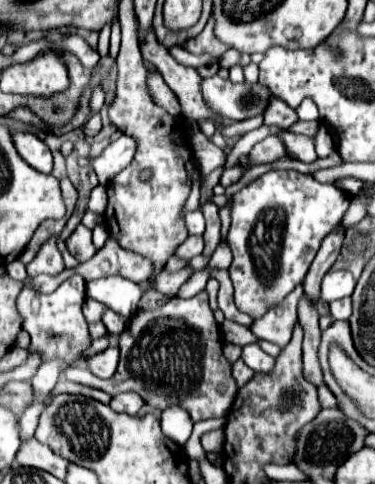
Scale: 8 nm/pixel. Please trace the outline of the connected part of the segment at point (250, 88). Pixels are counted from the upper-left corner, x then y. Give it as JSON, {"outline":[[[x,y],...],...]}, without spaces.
{"outline":[[[220,76],[202,78],[200,90],[208,108],[214,110],[218,120],[226,124],[262,114],[270,98],[270,90],[258,82],[232,84],[230,80],[222,80]]]}

